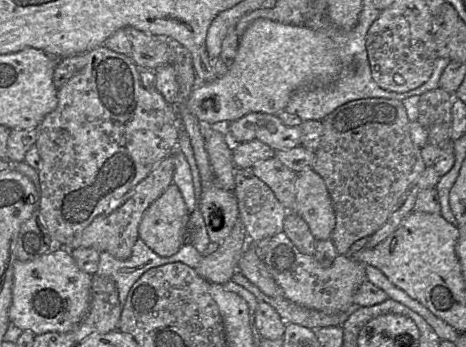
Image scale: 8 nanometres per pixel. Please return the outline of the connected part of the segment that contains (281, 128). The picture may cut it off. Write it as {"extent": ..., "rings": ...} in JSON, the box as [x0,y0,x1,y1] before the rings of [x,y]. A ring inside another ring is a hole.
{"extent":[250,113,301,151],"rings":[[[250,113],[255,125],[256,139],[275,151],[289,150],[301,145],[301,127],[288,127],[277,115]]]}

